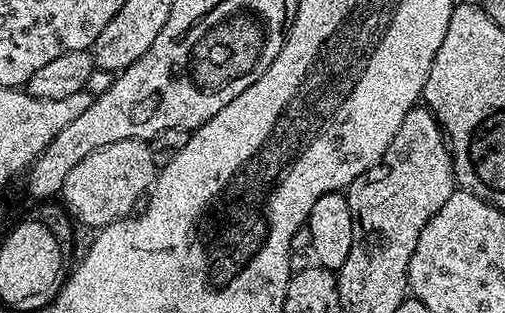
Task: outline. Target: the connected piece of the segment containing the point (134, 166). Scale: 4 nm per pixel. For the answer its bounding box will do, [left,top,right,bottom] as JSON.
[60,138,158,227]

